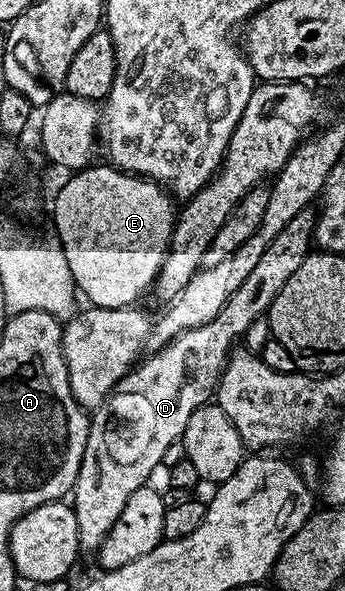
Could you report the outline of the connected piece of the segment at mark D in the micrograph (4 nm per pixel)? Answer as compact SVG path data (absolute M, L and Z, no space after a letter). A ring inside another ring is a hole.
M310 211L296 215L296 219L292 219L292 223L288 223L288 227L284 227L284 231L280 231L280 235L272 239L272 243L268 243L268 251L260 255L260 263L256 263L252 275L248 275L248 279L244 279L244 283L236 287L236 291L227 299L220 315L216 315L212 323L192 327L179 337L173 337L163 349L151 352L150 358L147 356L141 363L135 364L125 377L120 378L104 404L99 409L93 410L82 466L76 475L76 483L72 490L72 498L74 497L72 508L78 528L78 547L83 554L97 554L100 543L104 543L108 531L112 531L112 527L120 519L124 503L128 503L133 493L149 482L146 480L153 475L154 468L162 465L164 451L168 451L172 443L180 440L183 431L188 427L188 419L192 419L192 415L200 406L207 404L215 396L218 381L226 369L226 360L230 358L232 350L250 332L250 325L254 321L267 316L272 299L276 299L284 283L292 279L300 263L304 263L306 256L312 252L315 220L315 214Z

